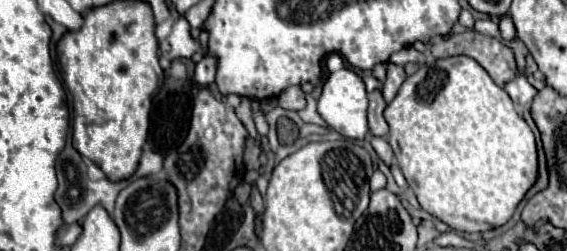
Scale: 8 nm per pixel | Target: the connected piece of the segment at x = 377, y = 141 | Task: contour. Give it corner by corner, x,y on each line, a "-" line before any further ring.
370,136
370,144
372,144
372,148
376,150
376,154
390,166
390,162
394,160
394,154
392,154
392,150
390,150
390,144
388,144
384,138
376,138
376,136

